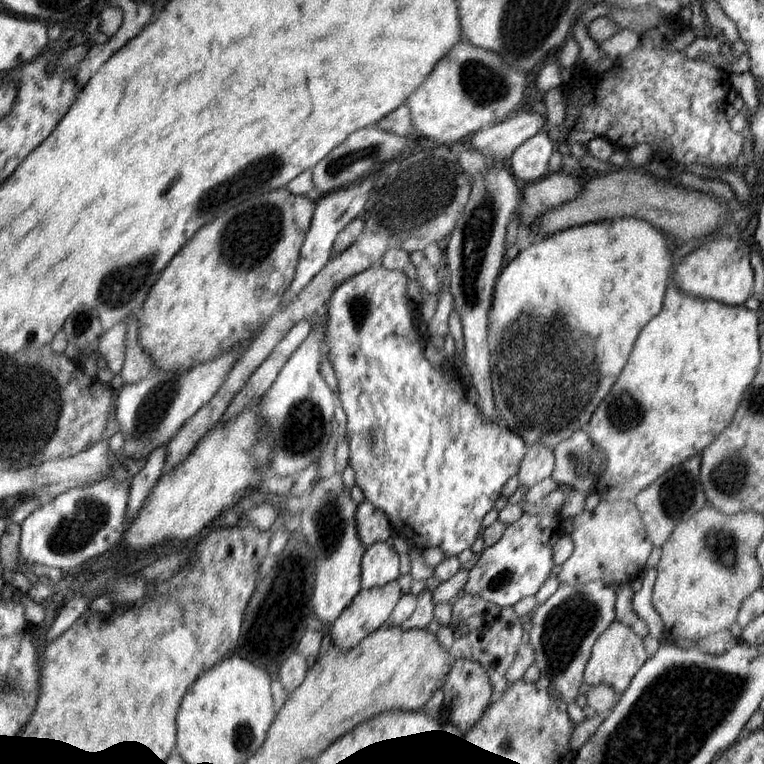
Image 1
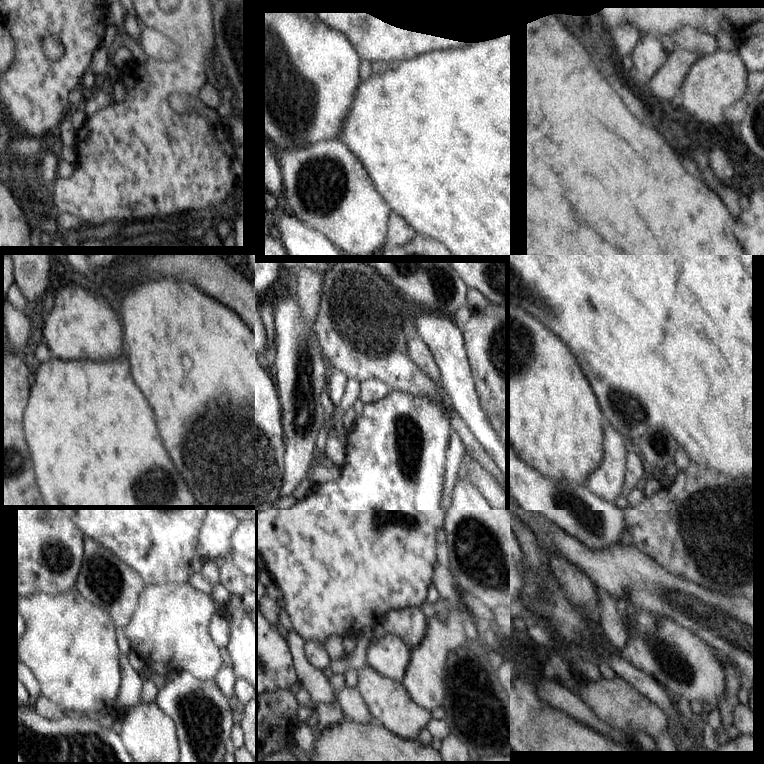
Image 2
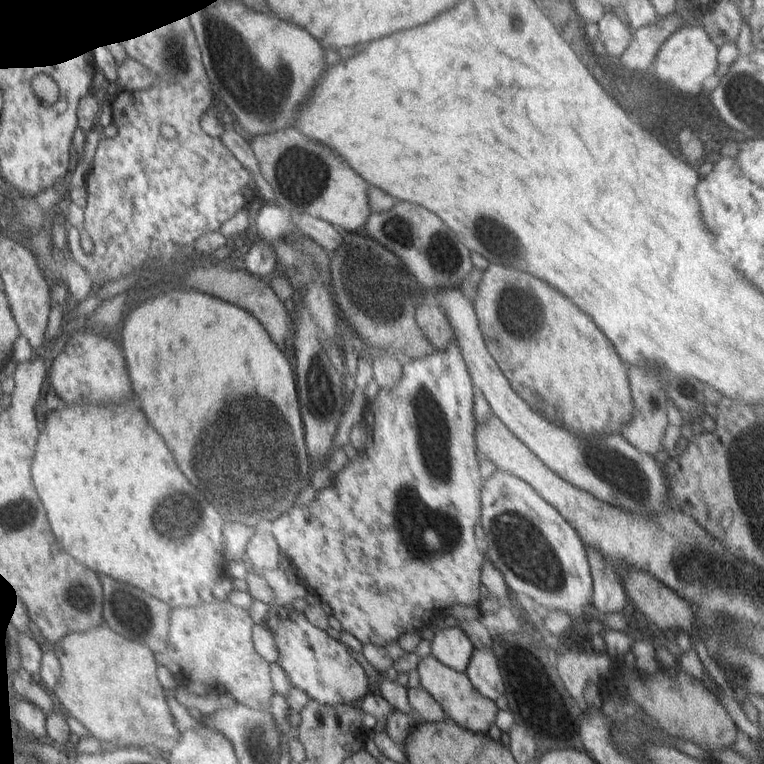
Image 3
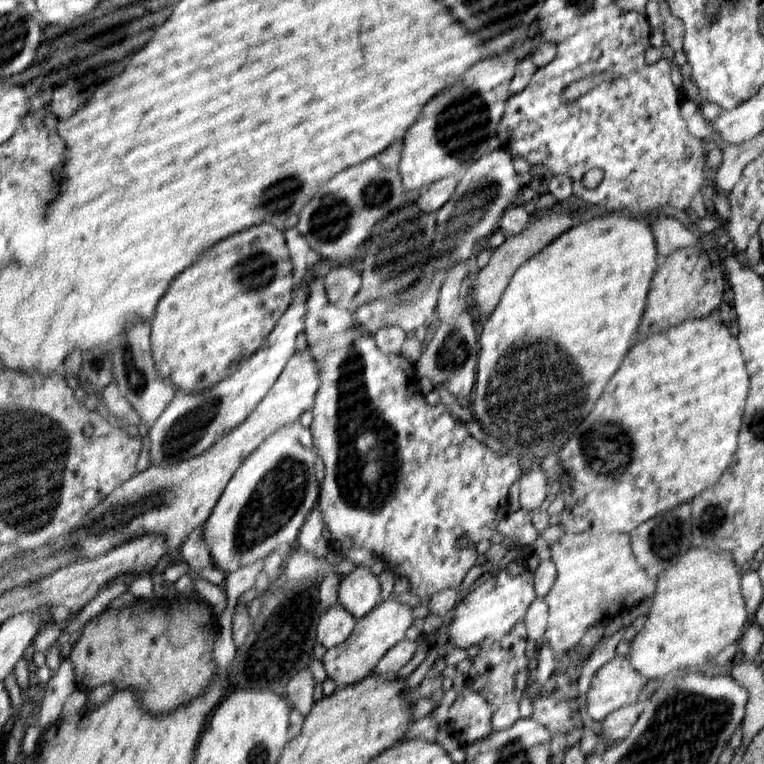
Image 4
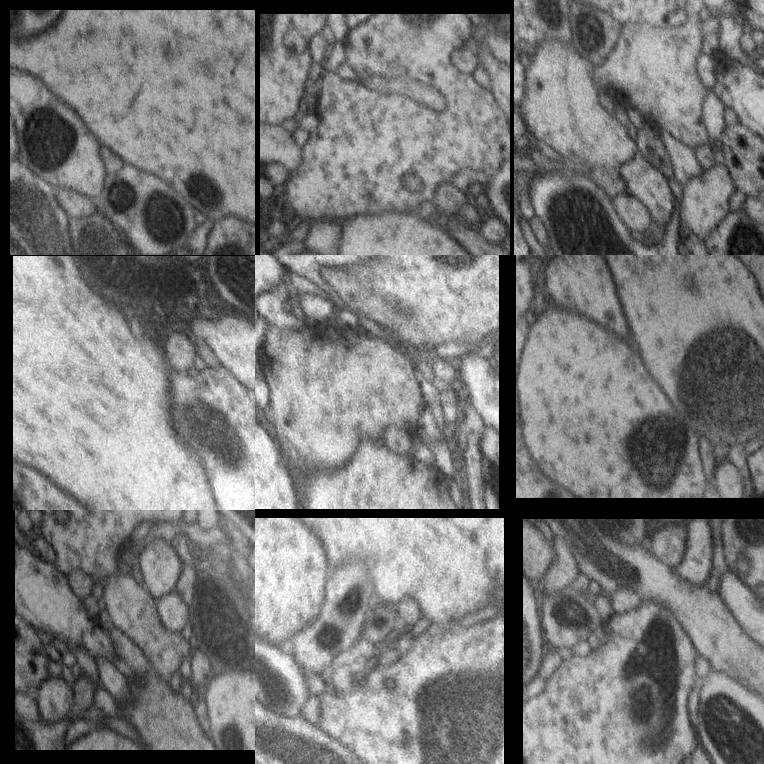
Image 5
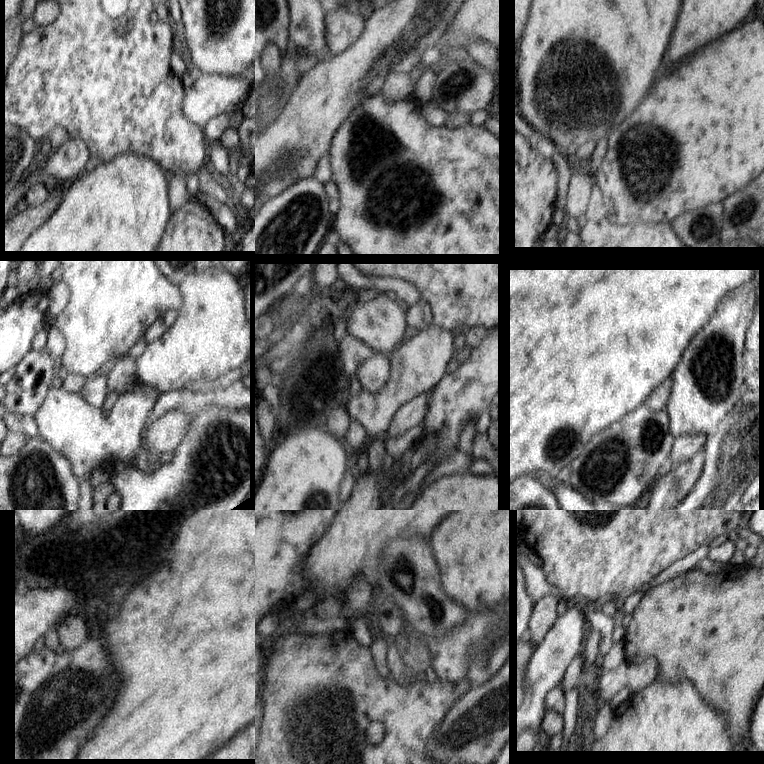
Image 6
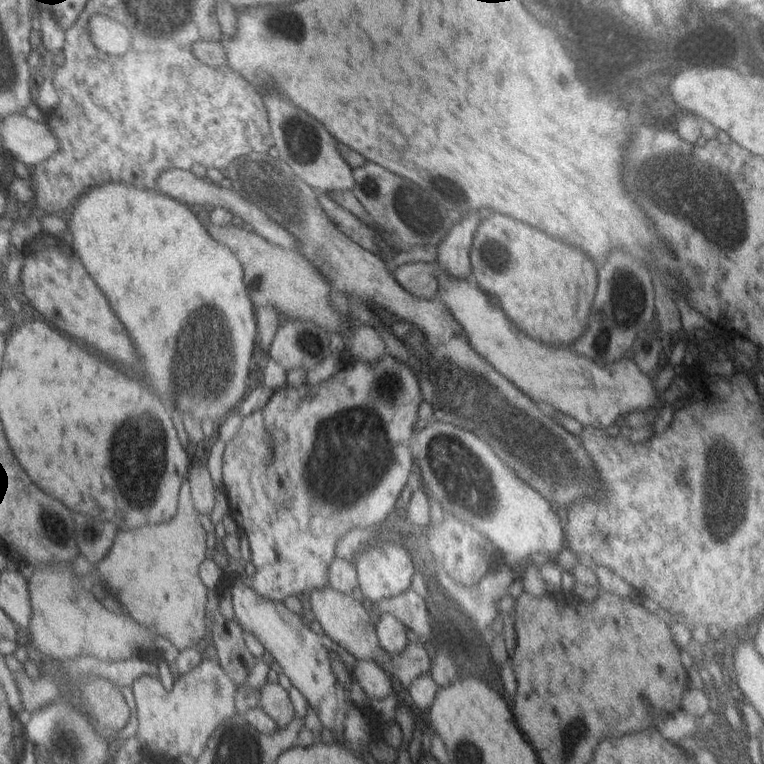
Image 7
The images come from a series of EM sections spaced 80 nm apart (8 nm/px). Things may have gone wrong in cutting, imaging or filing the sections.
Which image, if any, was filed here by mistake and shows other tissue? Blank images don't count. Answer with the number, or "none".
none

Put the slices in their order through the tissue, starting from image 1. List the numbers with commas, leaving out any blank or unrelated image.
1, 2, 3, 4, 5, 6, 7

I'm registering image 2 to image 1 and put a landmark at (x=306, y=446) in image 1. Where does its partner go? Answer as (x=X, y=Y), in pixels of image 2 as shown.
(x=476, y=571)

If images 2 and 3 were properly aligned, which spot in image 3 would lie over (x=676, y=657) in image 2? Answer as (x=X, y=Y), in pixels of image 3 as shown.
(x=740, y=654)

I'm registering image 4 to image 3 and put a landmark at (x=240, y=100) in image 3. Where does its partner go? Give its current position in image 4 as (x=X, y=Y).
(x=514, y=28)

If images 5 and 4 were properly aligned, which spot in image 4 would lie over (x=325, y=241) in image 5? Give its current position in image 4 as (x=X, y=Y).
(x=673, y=237)

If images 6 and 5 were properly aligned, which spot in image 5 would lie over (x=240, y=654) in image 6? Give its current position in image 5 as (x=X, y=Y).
(x=33, y=393)

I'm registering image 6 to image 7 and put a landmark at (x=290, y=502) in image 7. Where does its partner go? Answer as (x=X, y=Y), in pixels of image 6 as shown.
(x=471, y=225)

